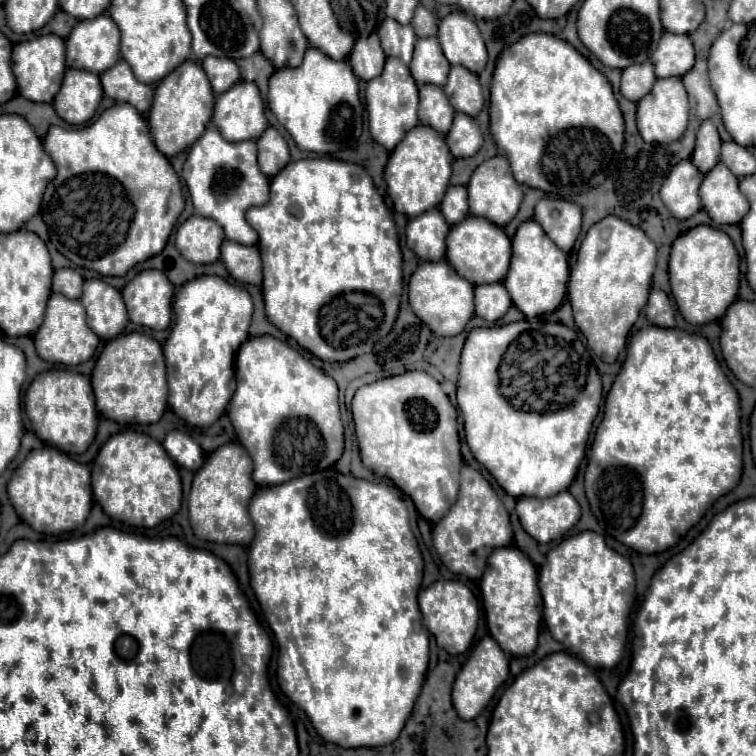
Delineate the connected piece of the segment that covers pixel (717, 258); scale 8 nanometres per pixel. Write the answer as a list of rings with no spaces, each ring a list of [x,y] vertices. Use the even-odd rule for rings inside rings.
[[[696,226],[674,242],[670,252],[670,286],[678,310],[690,324],[720,320],[738,296],[740,256],[730,236],[712,226]]]

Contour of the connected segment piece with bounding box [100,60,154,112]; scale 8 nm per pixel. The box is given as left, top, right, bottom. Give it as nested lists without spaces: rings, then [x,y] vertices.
[[[120,60],[110,70],[100,74],[100,80],[104,94],[114,98],[116,102],[128,102],[138,112],[146,112],[150,108],[154,90],[148,84],[138,82],[124,60]]]

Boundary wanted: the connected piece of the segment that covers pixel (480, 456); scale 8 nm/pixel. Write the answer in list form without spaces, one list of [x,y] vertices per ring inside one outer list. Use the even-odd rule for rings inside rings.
[[[528,322],[478,328],[470,332],[464,344],[458,380],[458,406],[464,418],[466,440],[474,458],[512,498],[548,498],[572,484],[584,458],[600,400],[602,380],[590,352],[580,342],[578,334],[560,322],[544,322],[542,330],[536,330],[536,326]]]

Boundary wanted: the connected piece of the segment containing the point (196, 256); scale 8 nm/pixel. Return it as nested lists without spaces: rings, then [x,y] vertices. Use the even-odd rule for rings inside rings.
[[[190,216],[176,230],[176,248],[194,264],[212,264],[220,258],[220,246],[224,242],[222,228],[212,218]]]

